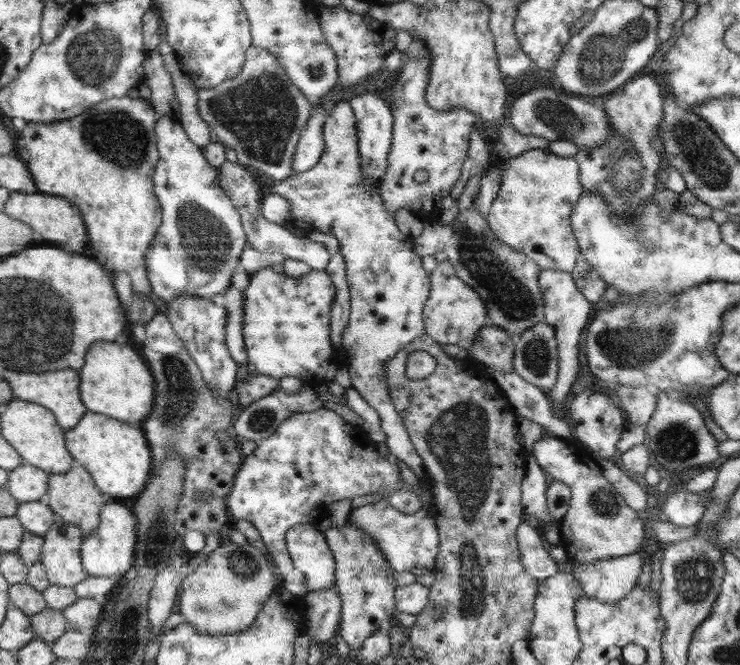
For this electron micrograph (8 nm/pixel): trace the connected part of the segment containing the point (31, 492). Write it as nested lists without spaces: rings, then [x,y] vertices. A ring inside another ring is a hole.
[[[30,464],[17,466],[9,471],[7,487],[19,502],[45,501],[48,492],[49,475]]]

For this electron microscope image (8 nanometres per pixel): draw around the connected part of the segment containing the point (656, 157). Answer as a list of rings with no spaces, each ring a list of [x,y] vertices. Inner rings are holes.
[[[648,75],[624,83],[604,98],[613,135],[595,149],[580,149],[573,155],[579,164],[583,191],[599,192],[603,201],[617,214],[637,212],[656,190],[660,170],[661,148],[658,144],[659,124],[663,121],[664,88]]]

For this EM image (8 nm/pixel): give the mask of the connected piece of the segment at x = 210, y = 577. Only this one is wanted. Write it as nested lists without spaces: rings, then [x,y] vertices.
[[[234,543],[220,544],[216,550],[207,556],[207,559],[202,564],[198,565],[187,576],[188,578],[182,581],[179,588],[176,610],[200,634],[212,636],[229,636],[247,629],[254,622],[264,603],[270,598],[276,587],[266,556],[261,550],[254,548],[249,543],[243,546],[238,546]]]

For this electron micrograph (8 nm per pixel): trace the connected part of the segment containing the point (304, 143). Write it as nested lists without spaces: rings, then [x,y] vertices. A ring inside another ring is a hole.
[[[317,105],[312,111],[304,130],[300,132],[299,141],[296,145],[293,158],[293,169],[296,173],[310,170],[322,156],[325,142],[322,128],[327,117],[326,110],[322,105]]]

